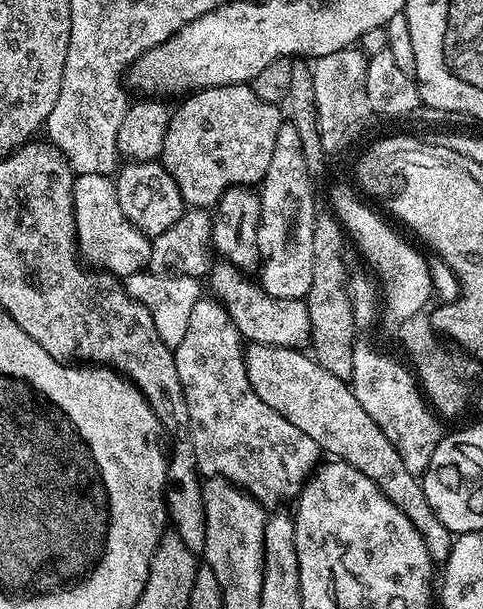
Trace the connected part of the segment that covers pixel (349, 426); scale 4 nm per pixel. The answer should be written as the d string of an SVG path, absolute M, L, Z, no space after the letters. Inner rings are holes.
M251 343L246 346L243 358L249 383L253 391L257 391L257 399L273 407L277 415L289 419L293 427L305 431L305 435L316 441L328 458L349 463L357 467L361 475L369 475L369 479L381 487L385 497L404 513L417 531L421 531L421 539L425 539L425 547L429 547L432 562L446 562L453 535L445 523L437 519L433 507L429 507L422 480L405 467L401 455L397 455L397 447L389 443L385 431L373 423L365 407L357 403L357 395L353 395L350 384L344 378L325 371L314 356L301 349Z

